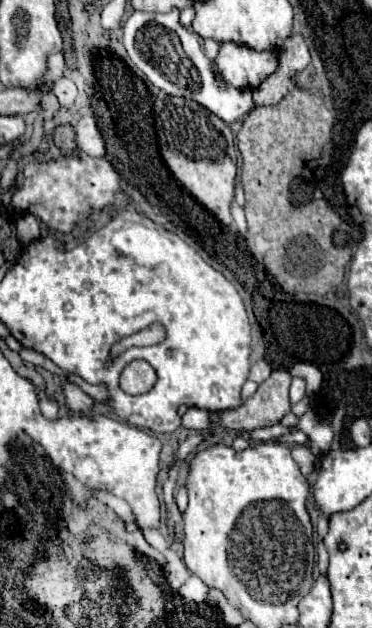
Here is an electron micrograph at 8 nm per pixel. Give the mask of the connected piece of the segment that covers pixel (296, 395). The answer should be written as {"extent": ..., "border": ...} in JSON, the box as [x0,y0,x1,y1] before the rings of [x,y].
{"extent":[289,378,305,404],"border":[[[293,378],[291,390],[289,390],[289,402],[297,404],[305,396],[305,382],[301,378]]]}

